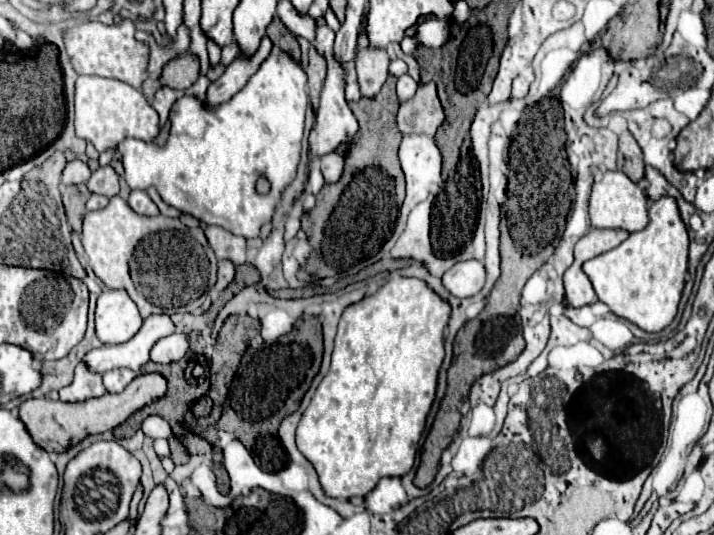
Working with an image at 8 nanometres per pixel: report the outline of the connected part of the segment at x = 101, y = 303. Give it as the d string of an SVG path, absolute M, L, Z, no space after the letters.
M105 289L97 299L95 327L97 337L105 345L119 345L129 341L141 329L141 315L137 305L125 291Z

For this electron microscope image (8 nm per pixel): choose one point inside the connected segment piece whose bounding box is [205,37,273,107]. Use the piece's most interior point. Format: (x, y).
(237, 74)

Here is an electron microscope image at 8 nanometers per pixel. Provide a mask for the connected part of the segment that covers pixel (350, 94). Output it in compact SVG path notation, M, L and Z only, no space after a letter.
M351 69L349 75L347 75L345 99L347 99L347 101L359 101L359 99L361 99L361 91L359 91L359 85L357 85L357 75L355 75L353 69Z

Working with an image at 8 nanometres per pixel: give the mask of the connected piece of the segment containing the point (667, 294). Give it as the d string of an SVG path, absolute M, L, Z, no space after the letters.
M661 197L659 201L649 205L649 217L651 217L649 225L643 231L631 233L627 237L627 241L623 241L619 247L589 259L583 265L583 271L589 275L599 301L607 303L615 315L635 323L643 331L655 333L655 331L665 329L677 315L677 307L679 307L681 293L683 293L683 287L685 287L689 235L687 235L687 227L683 223L683 219L679 215L677 201L673 197Z

